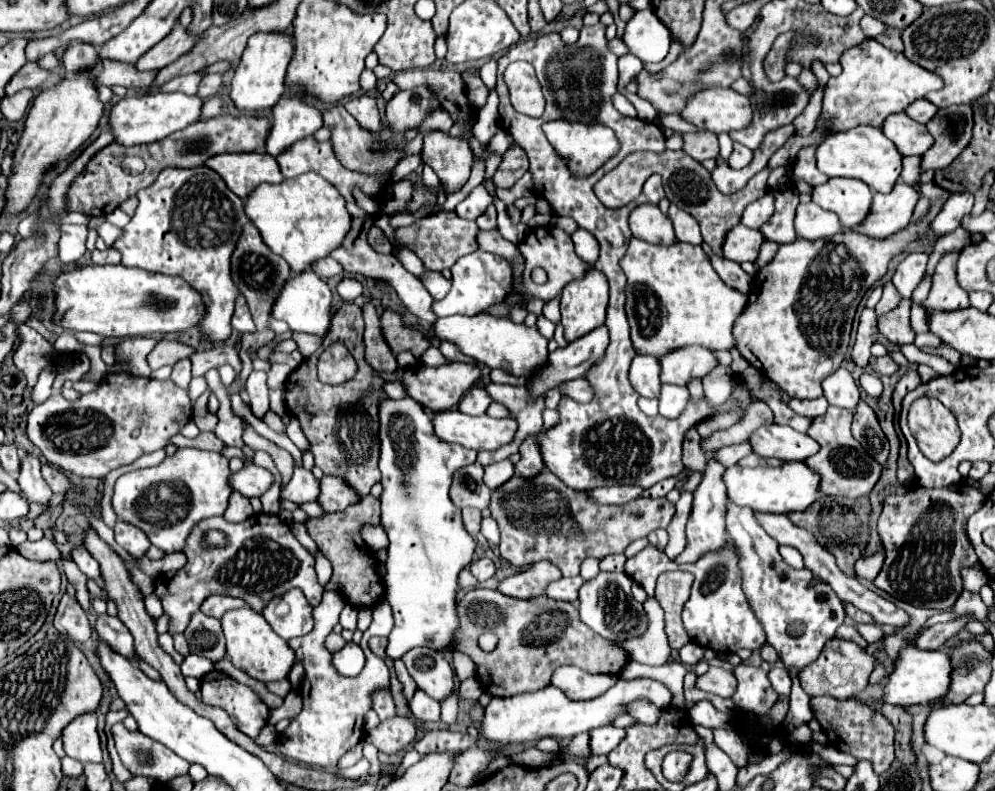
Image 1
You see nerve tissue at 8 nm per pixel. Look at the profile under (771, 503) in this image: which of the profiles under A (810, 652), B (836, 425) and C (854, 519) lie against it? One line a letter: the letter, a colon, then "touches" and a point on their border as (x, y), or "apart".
A: touches (740, 504)
B: touches (817, 472)
C: touches (806, 508)

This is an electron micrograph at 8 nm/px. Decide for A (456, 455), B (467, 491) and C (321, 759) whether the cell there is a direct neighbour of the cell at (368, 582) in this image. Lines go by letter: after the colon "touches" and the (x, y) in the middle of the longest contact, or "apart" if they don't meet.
A: touches (380, 510)
B: apart
C: touches (340, 593)

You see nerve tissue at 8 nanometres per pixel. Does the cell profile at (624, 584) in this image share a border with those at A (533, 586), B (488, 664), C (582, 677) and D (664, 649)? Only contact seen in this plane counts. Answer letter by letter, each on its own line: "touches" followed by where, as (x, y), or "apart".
A: apart
B: touches (592, 628)
C: apart
D: touches (644, 632)

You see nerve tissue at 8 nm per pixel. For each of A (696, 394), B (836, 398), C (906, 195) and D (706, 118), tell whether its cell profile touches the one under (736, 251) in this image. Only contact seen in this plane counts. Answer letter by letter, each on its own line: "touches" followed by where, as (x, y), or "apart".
A: apart
B: apart
C: apart
D: apart

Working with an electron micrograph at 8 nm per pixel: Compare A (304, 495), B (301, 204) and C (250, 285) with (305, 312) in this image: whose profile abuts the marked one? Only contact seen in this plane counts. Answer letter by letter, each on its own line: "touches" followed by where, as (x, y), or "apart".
A: apart
B: touches (302, 272)
C: touches (279, 294)

